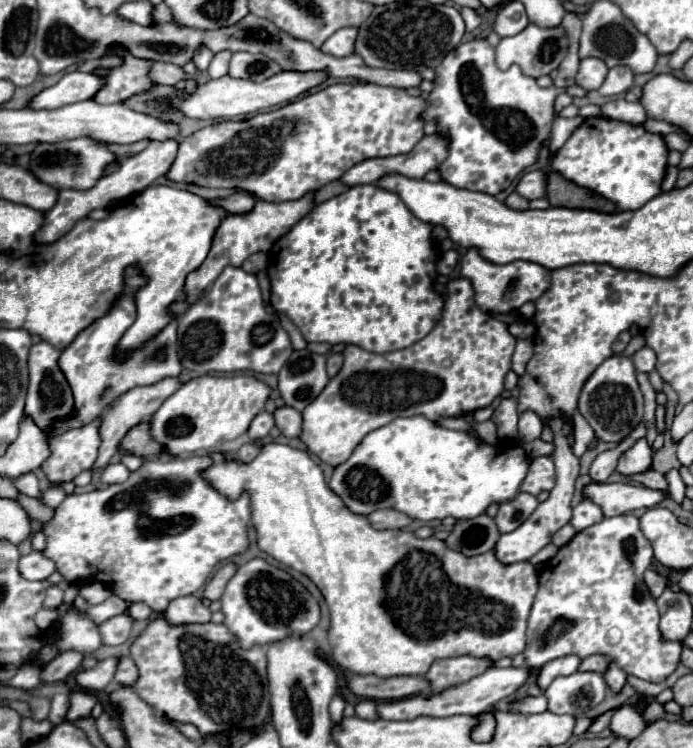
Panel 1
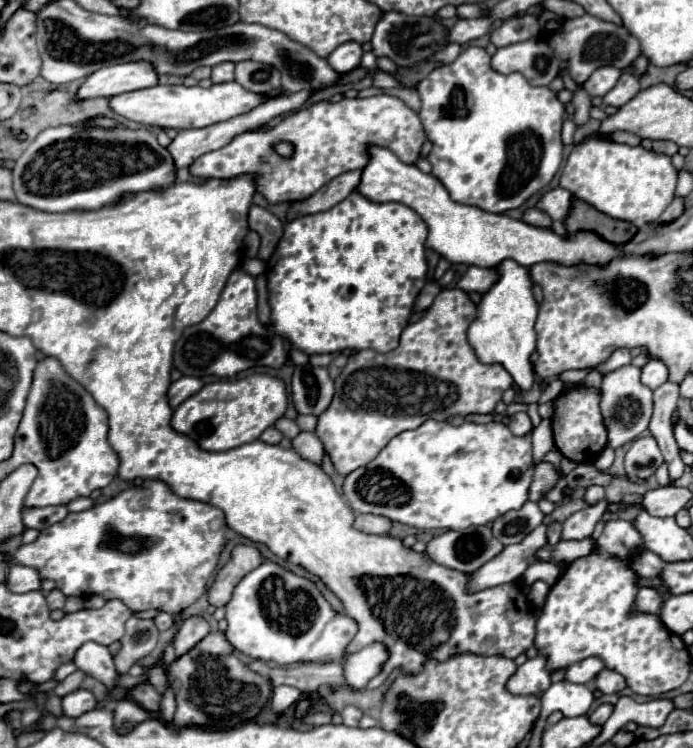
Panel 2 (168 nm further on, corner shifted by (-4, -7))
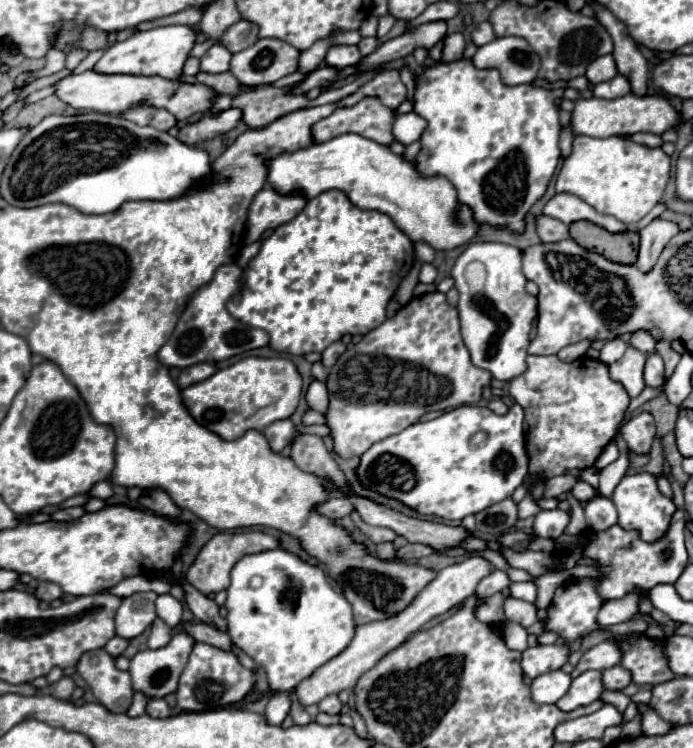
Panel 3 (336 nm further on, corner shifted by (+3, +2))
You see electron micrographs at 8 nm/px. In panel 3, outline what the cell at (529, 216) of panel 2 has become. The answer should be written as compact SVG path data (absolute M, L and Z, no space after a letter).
M546 214L536 216L536 232L542 242L558 242L558 240L568 238L568 226Z

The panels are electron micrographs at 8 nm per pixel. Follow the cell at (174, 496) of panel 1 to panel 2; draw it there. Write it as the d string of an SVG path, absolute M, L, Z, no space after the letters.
M145 481L141 489L131 487L89 511L69 513L63 521L43 529L33 543L21 545L11 555L11 563L37 569L41 579L53 581L65 595L101 595L105 601L123 601L131 611L163 609L175 615L205 593L207 579L215 571L225 545L225 531L227 525L223 523L221 509L201 501L181 499L161 481Z

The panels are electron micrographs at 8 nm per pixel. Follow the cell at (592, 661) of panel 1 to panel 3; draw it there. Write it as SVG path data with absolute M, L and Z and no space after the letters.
M612 666L602 672L602 684L606 690L622 690L632 682L632 676L622 666Z

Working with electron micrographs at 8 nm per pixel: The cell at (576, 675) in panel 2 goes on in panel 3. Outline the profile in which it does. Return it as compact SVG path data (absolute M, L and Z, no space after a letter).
M604 640L582 654L578 666L572 670L572 678L580 676L586 670L606 670L620 662L620 648L614 640Z

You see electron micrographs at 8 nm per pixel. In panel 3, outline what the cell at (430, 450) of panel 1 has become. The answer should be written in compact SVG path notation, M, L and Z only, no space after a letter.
M514 404L504 416L498 416L490 408L480 406L454 408L434 420L412 424L400 434L376 442L360 458L356 468L358 482L364 488L394 498L420 514L440 516L446 520L462 520L504 498L510 498L514 490L524 482L524 476L528 474L528 454L524 443L523 422L524 410L518 404Z

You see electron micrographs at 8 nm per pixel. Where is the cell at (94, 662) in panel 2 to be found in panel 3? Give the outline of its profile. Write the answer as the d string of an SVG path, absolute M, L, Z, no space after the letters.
M104 648L84 652L76 664L76 670L88 682L100 704L112 708L112 712L128 710L132 700L130 674L118 670L114 666L114 658L104 652Z

